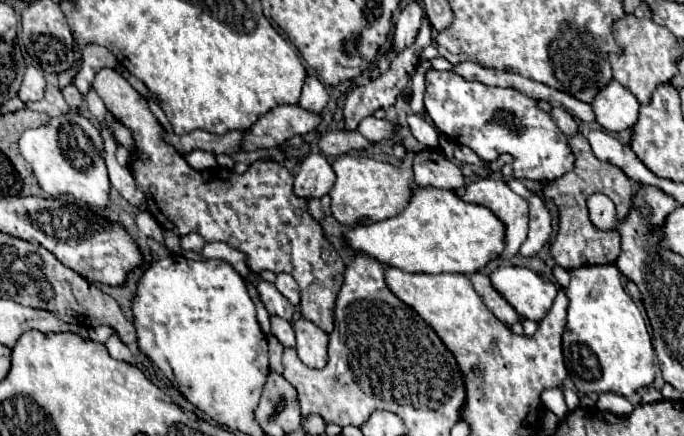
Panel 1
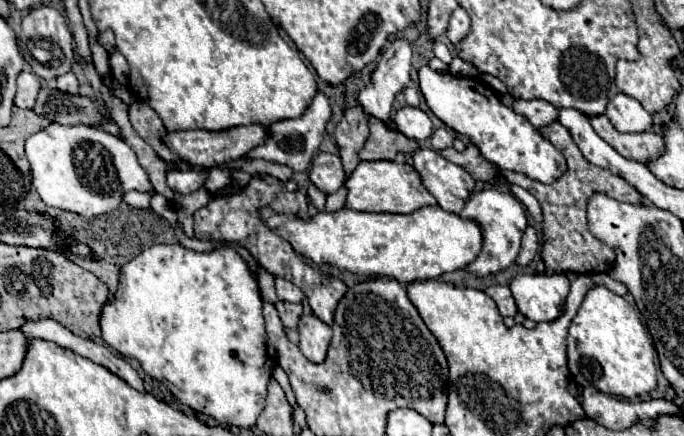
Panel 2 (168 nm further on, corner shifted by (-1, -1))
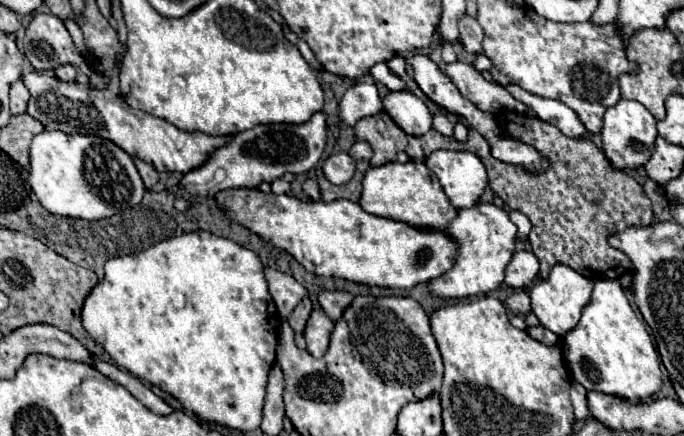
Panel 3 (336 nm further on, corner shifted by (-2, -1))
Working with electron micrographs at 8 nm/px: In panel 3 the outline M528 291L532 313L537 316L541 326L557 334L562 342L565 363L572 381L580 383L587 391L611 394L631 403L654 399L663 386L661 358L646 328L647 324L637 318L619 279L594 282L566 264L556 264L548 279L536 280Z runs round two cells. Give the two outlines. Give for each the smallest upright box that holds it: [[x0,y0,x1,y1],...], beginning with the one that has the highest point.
[[528,264,593,341],[561,279,663,403]]

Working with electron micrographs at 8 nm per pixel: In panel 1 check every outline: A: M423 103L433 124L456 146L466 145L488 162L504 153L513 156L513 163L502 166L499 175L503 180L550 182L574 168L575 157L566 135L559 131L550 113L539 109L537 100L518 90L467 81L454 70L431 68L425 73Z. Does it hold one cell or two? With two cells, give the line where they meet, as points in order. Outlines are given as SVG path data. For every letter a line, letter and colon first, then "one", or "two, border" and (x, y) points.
A: one

